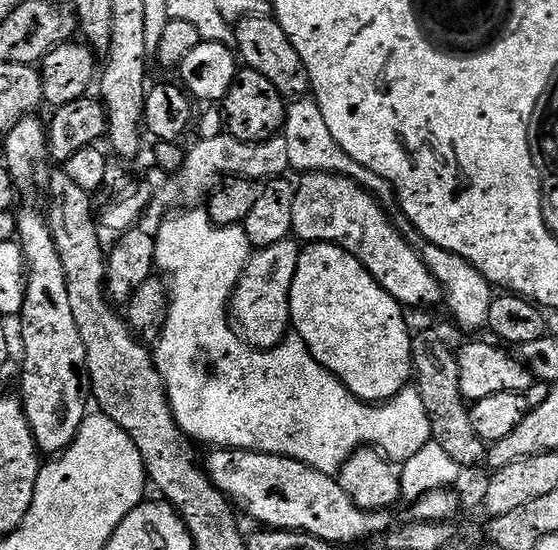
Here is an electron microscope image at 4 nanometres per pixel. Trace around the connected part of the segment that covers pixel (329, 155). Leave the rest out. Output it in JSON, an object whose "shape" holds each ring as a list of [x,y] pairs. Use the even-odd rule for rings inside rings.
{"shape":[[[297,97],[288,104],[285,116],[285,130],[283,138],[287,141],[287,154],[291,156],[290,168],[297,173],[308,173],[311,171],[330,171],[336,175],[346,175],[348,179],[354,179],[362,187],[366,187],[372,195],[377,197],[377,202],[386,209],[398,206],[396,194],[388,181],[371,173],[355,157],[351,157],[331,137],[331,129],[327,129],[327,121],[323,121],[323,109],[319,109],[316,99],[312,97]]]}

